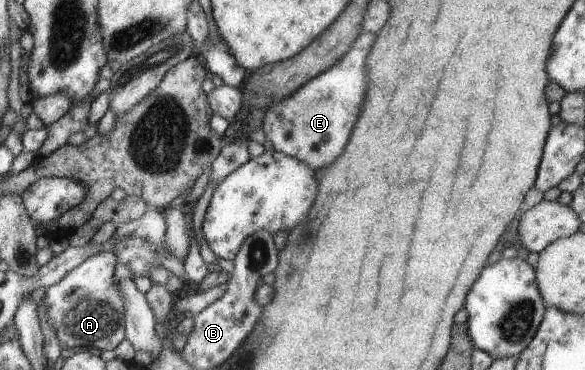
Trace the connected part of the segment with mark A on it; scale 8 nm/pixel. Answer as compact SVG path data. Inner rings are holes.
M101 250L45 289L41 302L46 306L46 322L56 334L61 348L76 346L98 353L113 350L125 338L124 308L118 290L120 282L114 278L116 263L116 256L112 252Z

